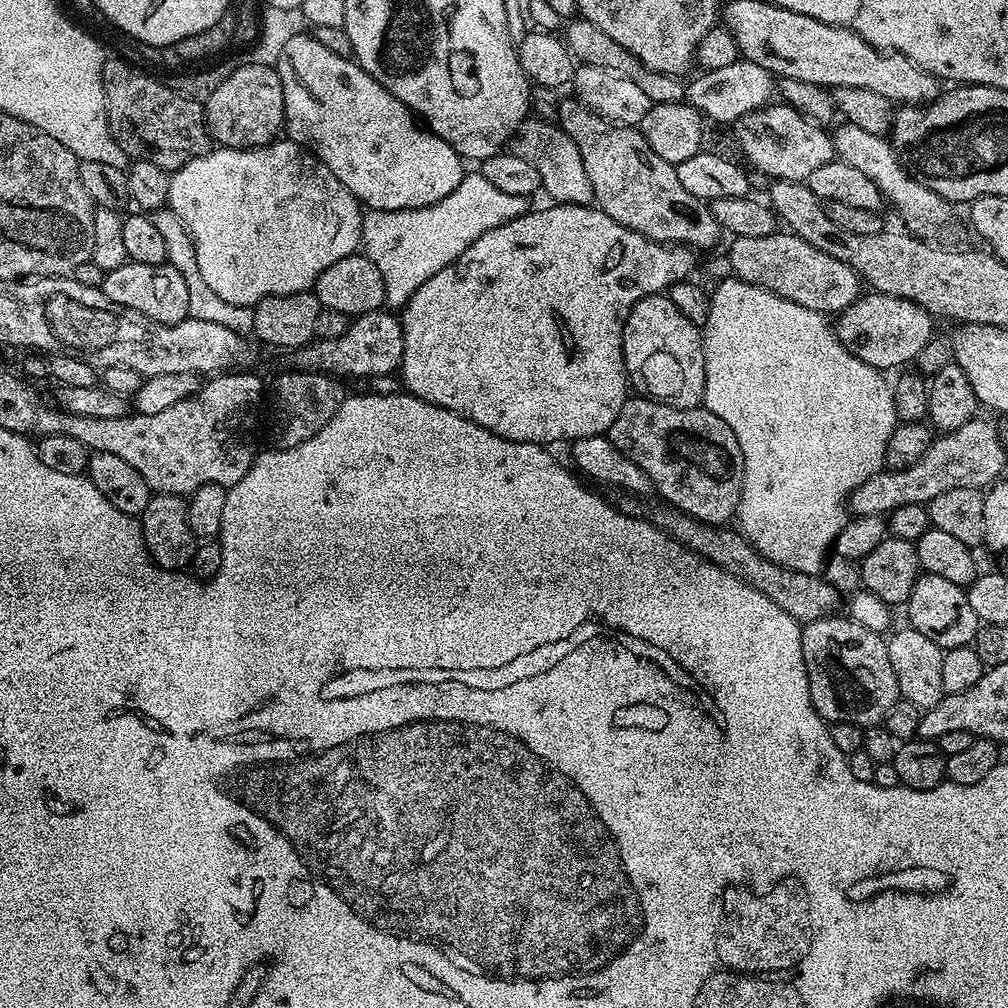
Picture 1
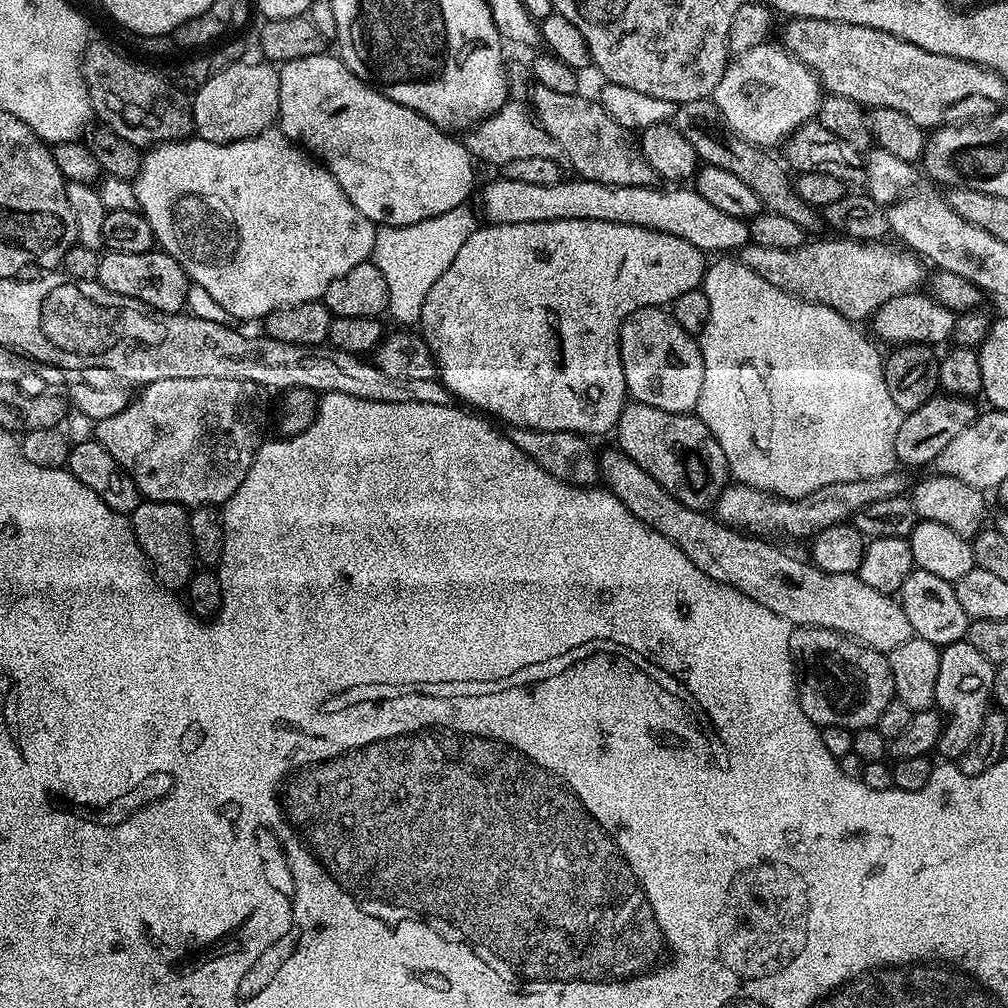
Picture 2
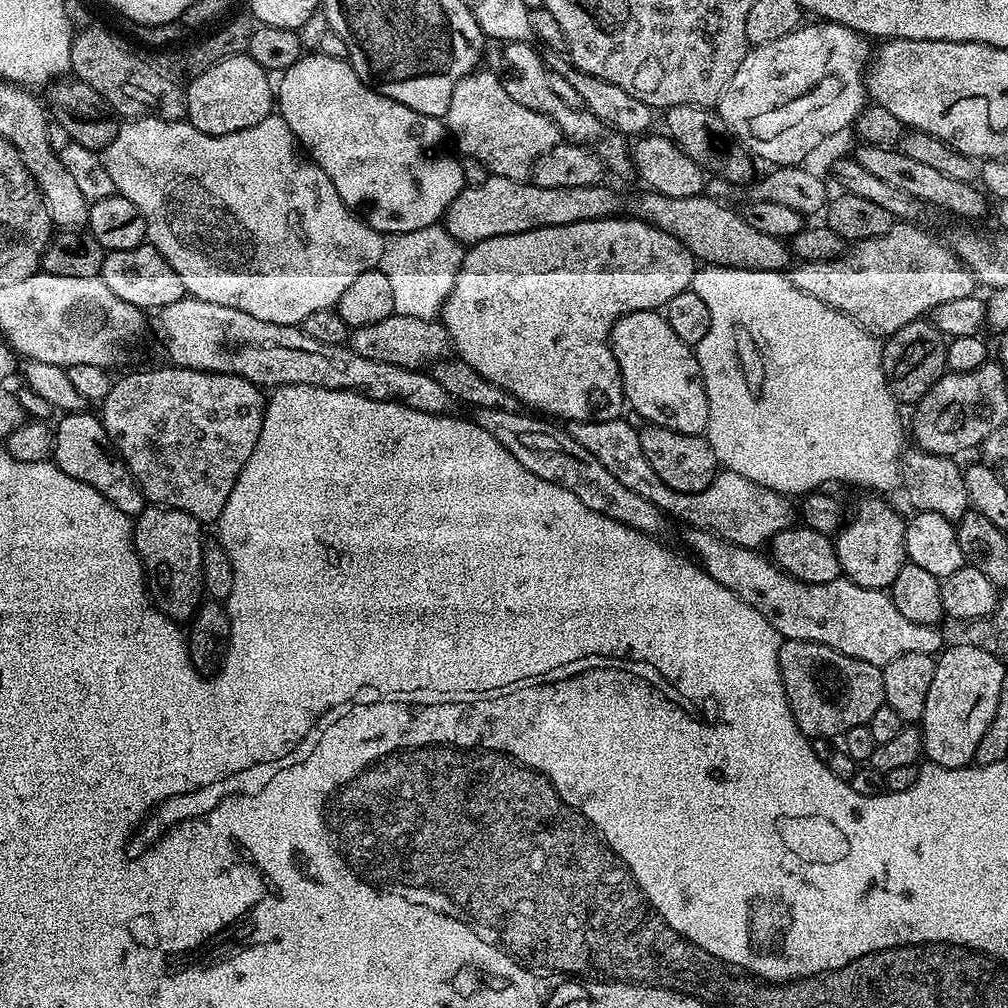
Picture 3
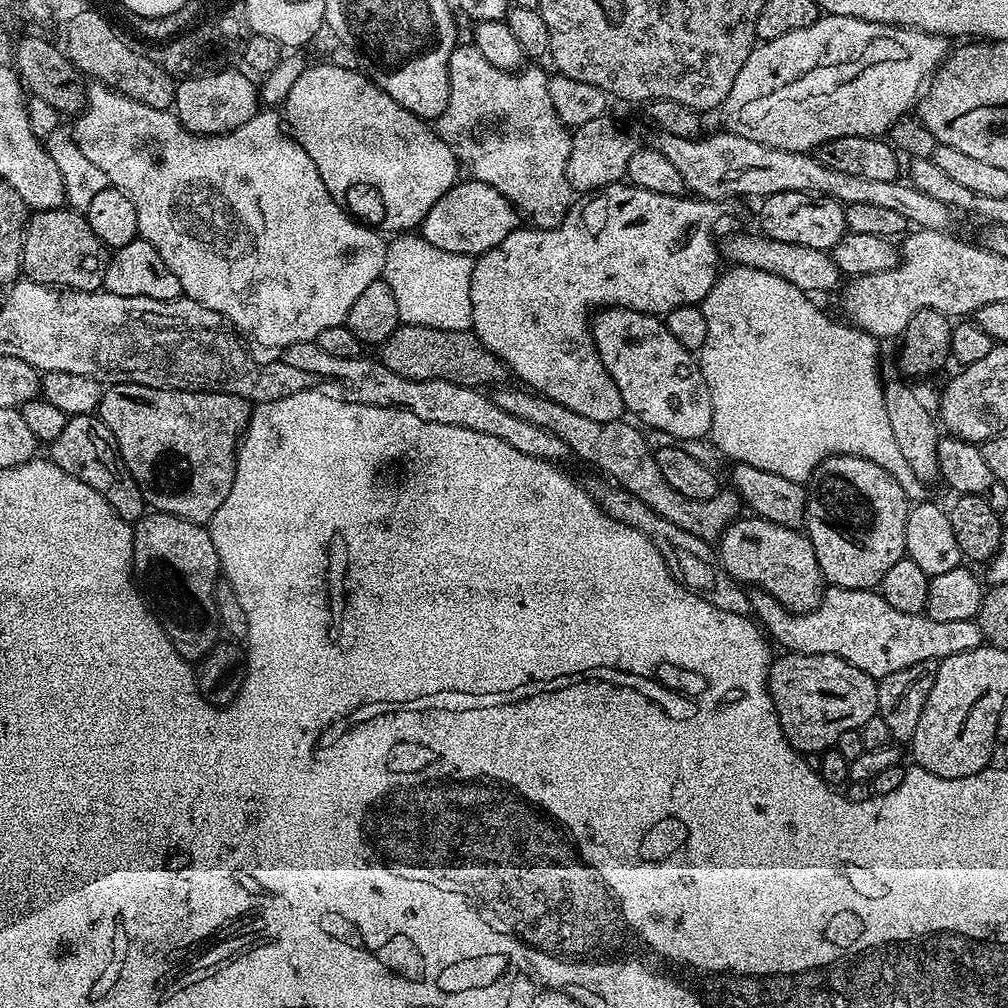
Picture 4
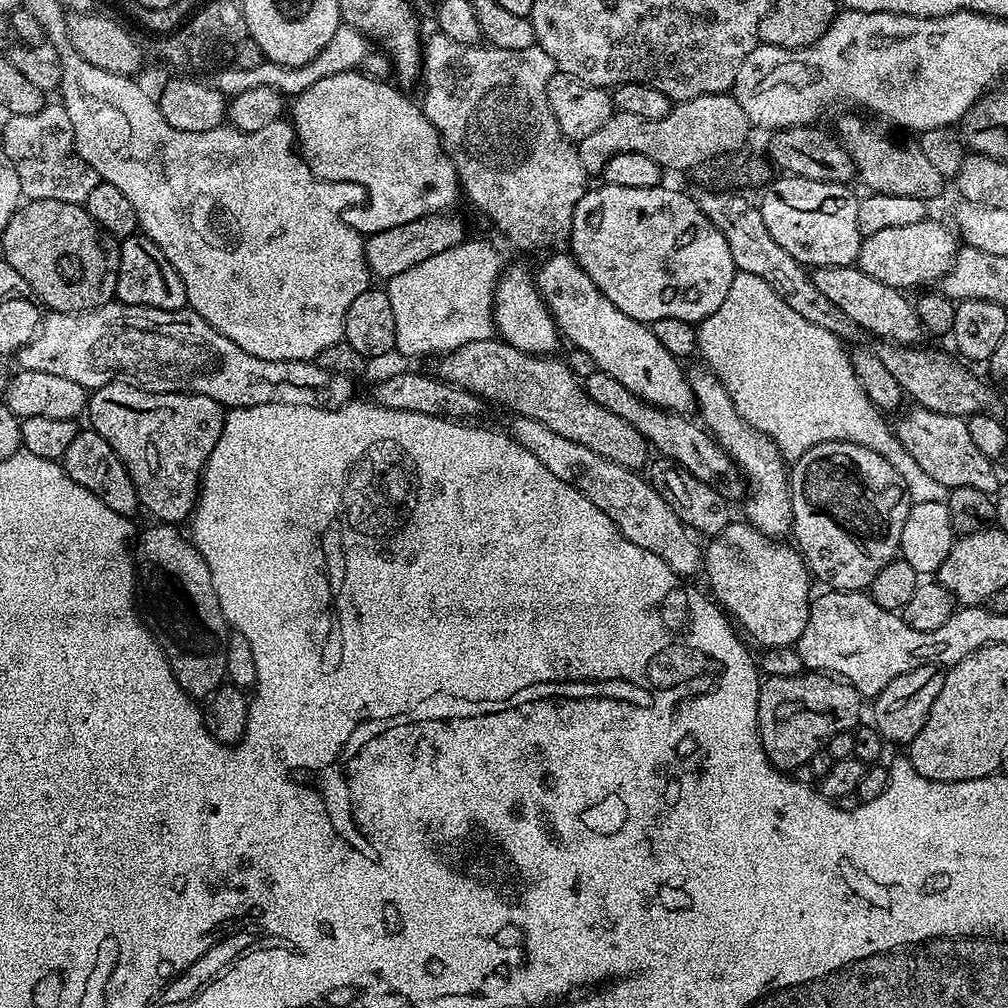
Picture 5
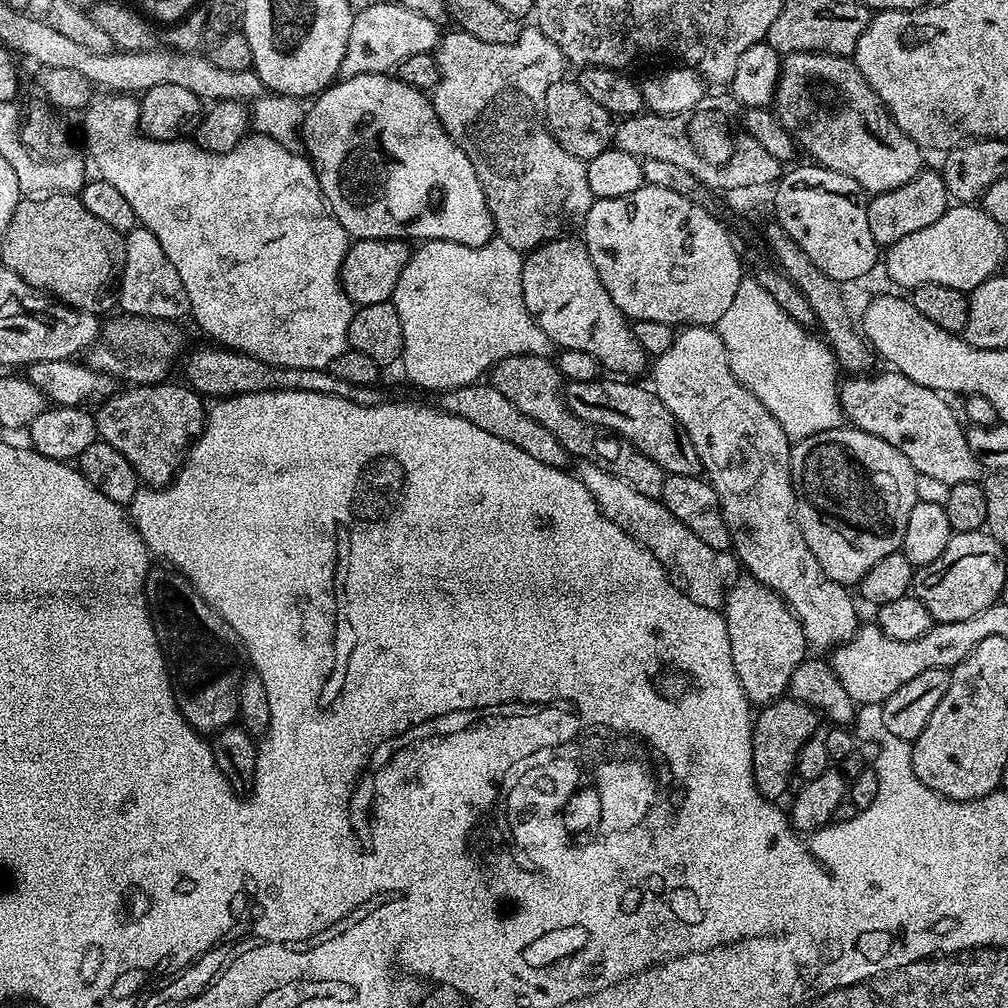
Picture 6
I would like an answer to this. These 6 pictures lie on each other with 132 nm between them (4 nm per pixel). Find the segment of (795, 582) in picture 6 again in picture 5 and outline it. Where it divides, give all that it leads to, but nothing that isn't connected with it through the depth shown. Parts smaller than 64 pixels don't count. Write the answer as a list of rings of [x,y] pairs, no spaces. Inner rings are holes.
[[[699,367],[688,372],[688,381],[696,395],[696,408],[701,416],[699,419],[746,477],[749,490],[743,504],[745,503],[744,512],[748,515],[745,516],[747,523],[753,524],[767,536],[787,537],[792,530],[792,493],[785,461],[776,449],[775,442],[766,434],[749,426],[742,414],[738,414],[726,386],[722,386],[720,379],[708,367]]]

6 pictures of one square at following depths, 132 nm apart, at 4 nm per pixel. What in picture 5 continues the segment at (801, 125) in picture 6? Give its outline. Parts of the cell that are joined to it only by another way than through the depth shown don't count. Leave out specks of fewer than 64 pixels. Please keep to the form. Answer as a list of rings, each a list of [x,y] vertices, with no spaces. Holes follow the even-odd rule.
[[[844,116],[837,122],[834,132],[850,154],[858,173],[858,180],[868,187],[869,193],[906,194],[910,198],[931,201],[931,196],[936,196],[943,190],[946,177],[934,170],[933,164],[928,161],[926,154],[922,154],[915,139],[907,140],[904,137],[907,135],[888,128],[864,124],[860,116]]]

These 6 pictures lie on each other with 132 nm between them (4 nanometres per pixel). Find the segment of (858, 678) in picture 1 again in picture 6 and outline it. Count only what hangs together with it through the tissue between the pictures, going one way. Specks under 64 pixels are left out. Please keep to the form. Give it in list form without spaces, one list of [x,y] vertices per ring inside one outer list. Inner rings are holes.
[[[781,698],[765,704],[754,716],[751,725],[750,743],[752,746],[752,777],[760,795],[769,798],[783,797],[787,790],[787,782],[796,770],[798,750],[808,740],[817,735],[816,720],[818,713],[815,708],[791,698]],[[756,722],[756,725],[755,725]]]

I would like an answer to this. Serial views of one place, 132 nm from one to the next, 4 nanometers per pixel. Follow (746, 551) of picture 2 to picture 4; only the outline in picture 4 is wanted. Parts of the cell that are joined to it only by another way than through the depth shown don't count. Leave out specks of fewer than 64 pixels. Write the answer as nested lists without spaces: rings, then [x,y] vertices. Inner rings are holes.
[[[829,587],[823,602],[812,612],[792,612],[783,608],[769,592],[763,590],[753,591],[751,597],[755,619],[773,641],[776,639],[781,644],[781,649],[837,656],[873,678],[894,670],[906,670],[906,666],[914,666],[914,662],[939,662],[947,656],[979,648],[982,644],[980,627],[975,620],[934,622],[926,614],[902,614],[902,610],[894,610],[879,591],[867,588]]]

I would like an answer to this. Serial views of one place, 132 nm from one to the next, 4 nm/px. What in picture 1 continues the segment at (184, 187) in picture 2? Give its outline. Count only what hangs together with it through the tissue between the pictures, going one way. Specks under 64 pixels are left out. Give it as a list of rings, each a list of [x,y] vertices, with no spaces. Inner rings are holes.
[[[277,138],[262,148],[225,148],[223,146],[213,147],[204,155],[186,162],[186,166],[177,168],[169,175],[169,194],[167,207],[184,224],[188,236],[194,246],[194,254],[198,258],[198,270],[202,278],[218,294],[218,298],[224,299],[238,306],[254,306],[262,298],[267,296],[281,296],[282,294],[294,294],[295,292],[307,292],[315,285],[316,280],[334,262],[338,262],[343,256],[353,255],[361,247],[360,231],[362,230],[362,205],[334,174],[330,174],[330,166],[326,166],[319,158],[312,155],[307,148],[287,138]]]

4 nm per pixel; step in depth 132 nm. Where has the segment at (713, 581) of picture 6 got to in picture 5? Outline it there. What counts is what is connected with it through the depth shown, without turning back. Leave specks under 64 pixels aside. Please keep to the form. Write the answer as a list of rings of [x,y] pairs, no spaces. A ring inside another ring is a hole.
[[[513,415],[511,419],[510,435],[512,439],[520,443],[526,450],[530,450],[530,454],[534,454],[534,458],[538,458],[538,462],[542,462],[542,466],[546,466],[546,470],[550,470],[550,474],[558,474],[558,478],[562,478],[562,482],[566,482],[577,488],[582,494],[586,494],[586,498],[590,498],[590,502],[594,502],[594,506],[598,506],[598,510],[602,510],[602,514],[606,514],[606,518],[610,518],[610,522],[618,525],[622,535],[630,538],[630,542],[634,542],[634,546],[642,546],[642,550],[650,550],[650,554],[658,554],[658,558],[662,558],[662,562],[666,562],[666,566],[670,566],[670,570],[674,570],[681,578],[689,578],[688,576],[694,575],[696,571],[698,573],[701,571],[702,548],[701,545],[696,545],[697,537],[678,518],[678,514],[674,514],[674,510],[670,510],[670,506],[662,498],[662,494],[658,494],[658,490],[654,490],[651,483],[639,471],[618,466],[618,462],[610,462],[606,458],[602,458],[602,454],[594,454],[594,450],[586,450],[586,446],[582,446],[578,442],[570,442],[570,438],[562,438],[562,434],[550,430],[550,426],[542,426],[542,422],[534,422],[534,418]]]

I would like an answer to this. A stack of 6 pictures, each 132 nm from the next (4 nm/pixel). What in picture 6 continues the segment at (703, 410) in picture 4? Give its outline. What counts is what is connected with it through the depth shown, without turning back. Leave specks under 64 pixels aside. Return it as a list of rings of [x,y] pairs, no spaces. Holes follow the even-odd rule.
[[[565,234],[560,237],[559,240],[547,240],[544,244],[538,248],[533,248],[531,252],[524,256],[524,265],[522,266],[522,298],[526,302],[526,310],[530,310],[530,314],[534,318],[534,322],[538,322],[538,326],[542,326],[542,330],[546,330],[548,339],[552,341],[553,345],[557,349],[563,350],[582,350],[583,353],[587,353],[593,356],[599,367],[606,370],[609,368],[609,373],[615,374],[620,378],[636,378],[640,372],[640,367],[646,363],[646,357],[642,346],[638,346],[638,338],[634,338],[632,333],[632,324],[626,319],[624,312],[618,310],[618,306],[614,306],[614,302],[610,298],[610,294],[606,290],[606,286],[602,286],[602,278],[598,278],[598,270],[594,266],[594,262],[590,258],[590,254],[586,250],[583,239],[576,238],[571,240],[571,235]]]

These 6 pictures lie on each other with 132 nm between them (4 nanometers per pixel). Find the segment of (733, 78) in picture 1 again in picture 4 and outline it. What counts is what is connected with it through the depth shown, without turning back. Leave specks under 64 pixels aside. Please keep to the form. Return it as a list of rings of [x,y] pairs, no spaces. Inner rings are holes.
[[[820,15],[810,26],[802,26],[802,30],[790,30],[790,34],[782,34],[782,38],[774,38],[757,43],[752,49],[742,70],[738,70],[738,78],[734,78],[734,86],[730,86],[730,94],[726,94],[722,105],[724,112],[723,127],[742,138],[750,138],[754,142],[762,142],[768,148],[790,150],[791,152],[811,153],[819,144],[830,142],[843,136],[874,136],[883,137],[889,128],[902,117],[909,115],[921,95],[922,89],[935,76],[937,68],[948,56],[950,44],[945,37],[934,36],[917,28],[901,28],[898,24],[883,24],[882,22],[866,22],[862,18],[849,16]]]

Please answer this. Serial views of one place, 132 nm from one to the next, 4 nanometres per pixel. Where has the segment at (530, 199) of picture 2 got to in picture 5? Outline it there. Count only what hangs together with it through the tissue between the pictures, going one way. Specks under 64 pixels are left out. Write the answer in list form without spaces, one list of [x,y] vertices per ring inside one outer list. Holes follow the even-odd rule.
[[[448,210],[432,212],[429,216],[414,218],[414,222],[402,222],[402,226],[390,226],[390,230],[371,233],[364,242],[369,273],[375,279],[377,276],[380,282],[387,282],[410,270],[410,266],[418,266],[418,262],[426,262],[426,258],[442,254],[442,250],[463,244],[466,239],[464,224],[452,214]],[[826,266],[815,269],[811,273],[814,286],[823,297],[828,298],[837,308],[844,310],[847,317],[852,318],[860,327],[864,328],[869,337],[878,336],[881,341],[892,341],[895,344],[919,345],[922,329],[920,319],[916,313],[915,303],[907,300],[905,293],[899,288],[886,286],[886,282],[878,282],[878,278],[870,278],[859,266]]]

